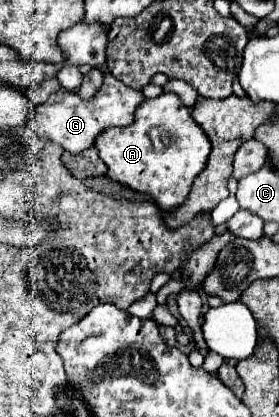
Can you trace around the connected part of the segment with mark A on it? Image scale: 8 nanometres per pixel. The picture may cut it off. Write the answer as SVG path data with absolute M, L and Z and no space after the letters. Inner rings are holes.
M161 93L159 97L145 99L137 107L131 125L103 131L97 137L95 147L107 165L107 177L137 193L151 195L163 211L177 209L187 199L193 179L203 171L211 151L209 137L197 127L191 111L181 105L175 93ZM163 132L171 133L168 145L161 139Z

